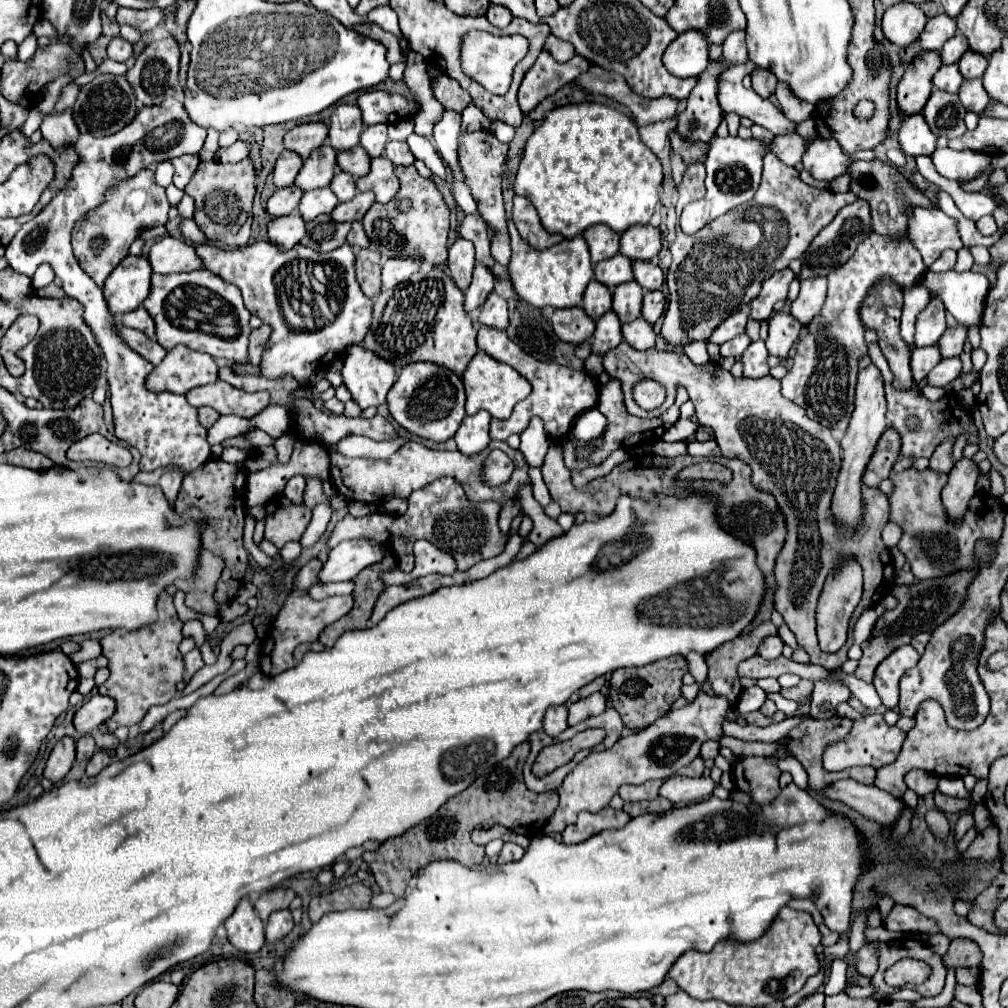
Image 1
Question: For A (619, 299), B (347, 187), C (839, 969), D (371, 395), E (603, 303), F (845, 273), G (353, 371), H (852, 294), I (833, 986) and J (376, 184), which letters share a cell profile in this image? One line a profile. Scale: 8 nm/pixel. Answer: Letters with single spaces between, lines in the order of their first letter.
A
B
C I
D G
E
F H
J

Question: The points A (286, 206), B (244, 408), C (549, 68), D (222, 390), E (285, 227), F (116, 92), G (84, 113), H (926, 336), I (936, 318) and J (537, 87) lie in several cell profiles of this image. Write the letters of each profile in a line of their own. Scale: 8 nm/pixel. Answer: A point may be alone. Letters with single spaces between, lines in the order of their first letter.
A
B D
C J
E
F G
H I

